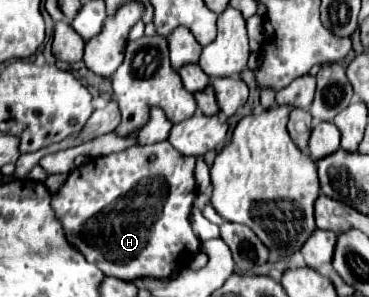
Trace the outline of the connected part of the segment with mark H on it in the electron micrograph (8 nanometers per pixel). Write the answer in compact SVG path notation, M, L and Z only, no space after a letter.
M169 141L135 145L75 167L59 195L51 197L51 205L69 241L105 275L123 281L139 277L165 279L201 251L201 241L189 221L197 197L193 169L195 157L177 153Z

